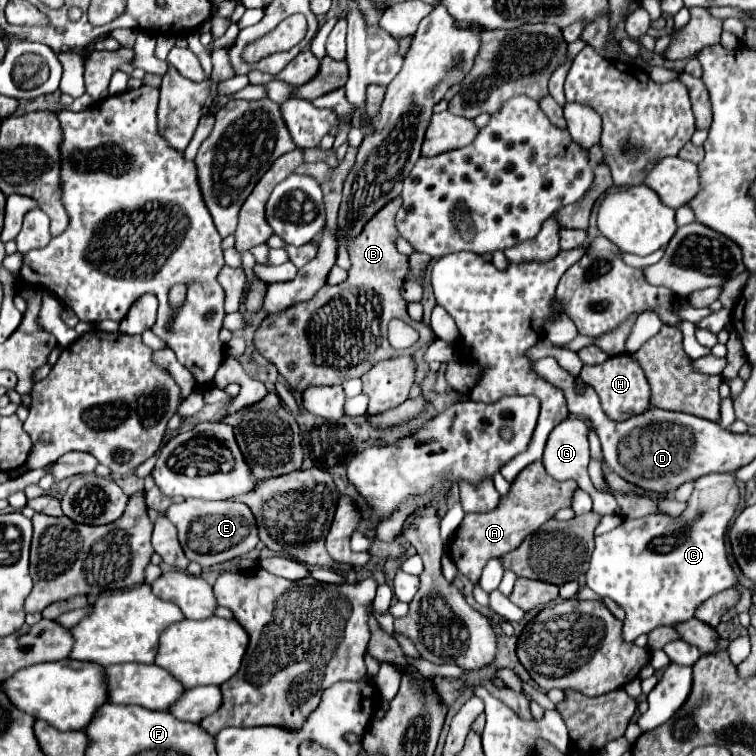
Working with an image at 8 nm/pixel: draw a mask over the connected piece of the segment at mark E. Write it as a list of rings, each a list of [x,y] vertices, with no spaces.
[[[186,499],[184,503],[170,505],[166,511],[170,523],[178,529],[180,545],[190,561],[202,567],[212,567],[236,557],[248,555],[258,543],[258,527],[252,511],[244,503],[232,501],[202,501]]]

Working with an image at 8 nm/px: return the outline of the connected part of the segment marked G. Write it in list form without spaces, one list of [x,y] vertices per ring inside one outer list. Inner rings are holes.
[[[566,417],[558,423],[548,435],[542,463],[556,481],[574,479],[580,489],[590,495],[596,493],[590,477],[588,477],[588,425],[584,419]]]

